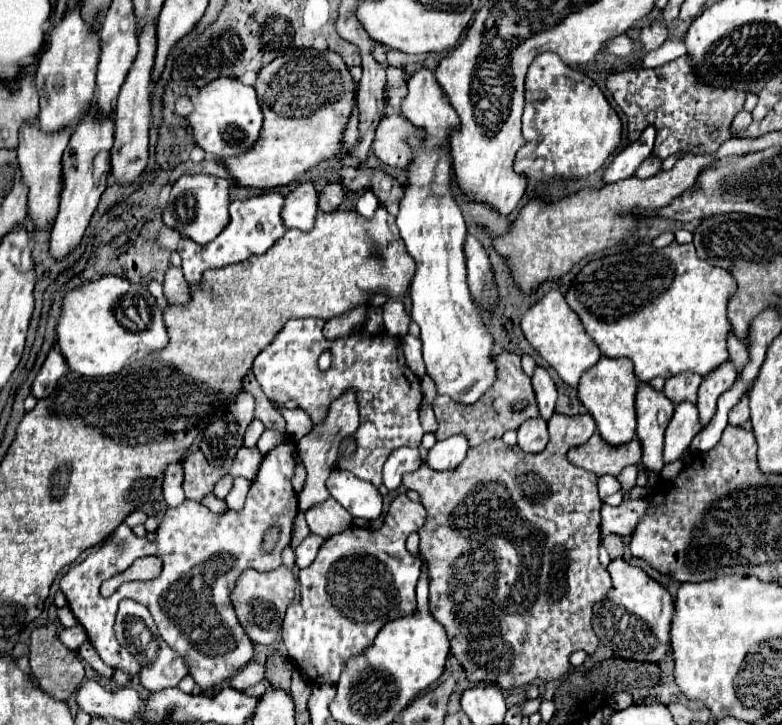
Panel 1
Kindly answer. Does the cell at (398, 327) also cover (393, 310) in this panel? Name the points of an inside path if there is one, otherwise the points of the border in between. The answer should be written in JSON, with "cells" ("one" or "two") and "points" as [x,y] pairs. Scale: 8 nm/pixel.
{"cells":"one","points":[[394,320]]}

